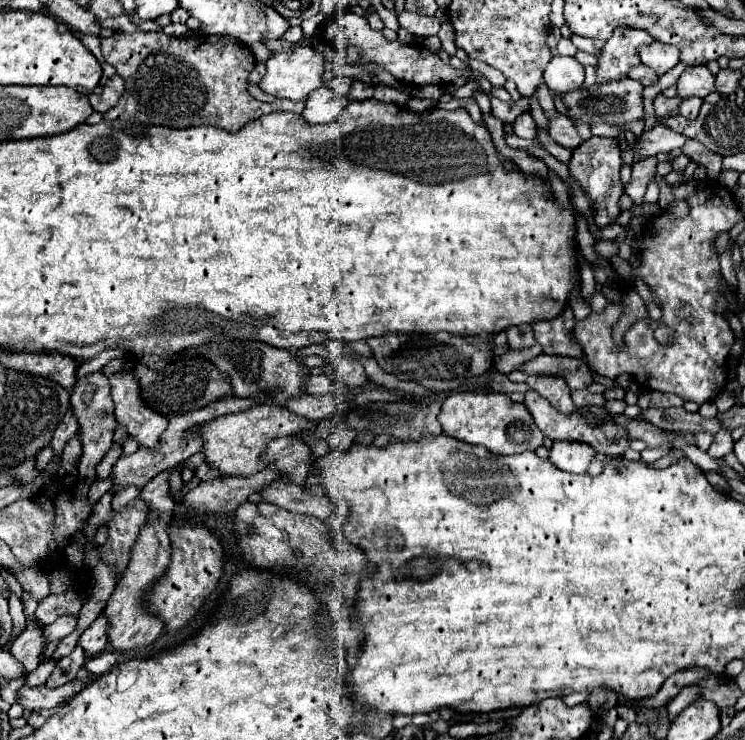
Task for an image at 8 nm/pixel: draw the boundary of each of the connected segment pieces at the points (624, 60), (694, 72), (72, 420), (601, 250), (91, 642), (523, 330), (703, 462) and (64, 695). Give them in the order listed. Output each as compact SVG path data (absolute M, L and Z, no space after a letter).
M617 27L601 49L597 67L599 81L615 81L619 77L625 77L629 67L641 63L637 59L637 45L649 41L653 41L653 37L647 31L633 27Z
M705 65L689 67L681 73L677 83L677 93L681 97L707 97L715 91L715 75Z
M69 409L69 413L65 413L65 417L61 419L61 423L57 425L55 429L55 435L53 435L53 449L55 449L55 457L59 457L63 453L63 447L65 443L79 431L79 423L77 423L77 417L73 415L73 411Z
M597 241L595 251L597 251L597 255L601 255L605 259L611 259L613 255L619 253L619 247L617 247L615 241Z
M99 615L95 623L85 629L85 633L79 637L77 645L85 651L85 657L95 657L107 649L107 637L105 637L105 617Z
M517 325L517 327L509 327L509 329L507 329L507 343L509 343L511 349L525 349L525 347L535 345L531 325Z
M681 439L675 441L675 447L677 447L677 449L683 449L683 451L687 453L687 457L693 459L693 463L697 463L697 467L701 467L705 473L717 473L717 475L725 477L723 471L721 471L721 467L719 467L719 461L717 461L715 457L711 457L707 451L699 449L699 447L691 447L691 445L687 445L687 443L681 441Z
M73 679L73 681L69 681L69 683L65 683L63 687L57 687L57 689L23 687L23 689L19 689L17 703L21 703L29 711L31 709L51 709L51 707L57 707L57 705L65 703L67 699L77 695L87 685L89 685L89 681Z

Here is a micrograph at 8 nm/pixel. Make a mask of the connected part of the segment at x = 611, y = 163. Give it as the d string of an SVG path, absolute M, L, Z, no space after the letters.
M591 137L579 145L579 149L573 151L573 157L569 161L571 175L581 183L585 195L589 197L595 213L597 227L607 227L617 221L621 209L619 209L619 197L623 195L623 183L621 183L621 153L617 147L617 139L601 139Z

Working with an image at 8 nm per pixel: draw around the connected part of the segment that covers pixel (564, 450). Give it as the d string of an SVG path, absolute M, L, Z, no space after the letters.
M565 441L565 443L553 443L551 449L551 459L561 471L569 473L587 473L587 467L595 459L595 449L589 447L587 443L575 443L575 441Z

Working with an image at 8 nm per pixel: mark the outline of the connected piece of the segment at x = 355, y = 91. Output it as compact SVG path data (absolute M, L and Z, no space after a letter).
M353 81L349 89L349 101L365 101L369 97L373 97L373 87L361 81Z

